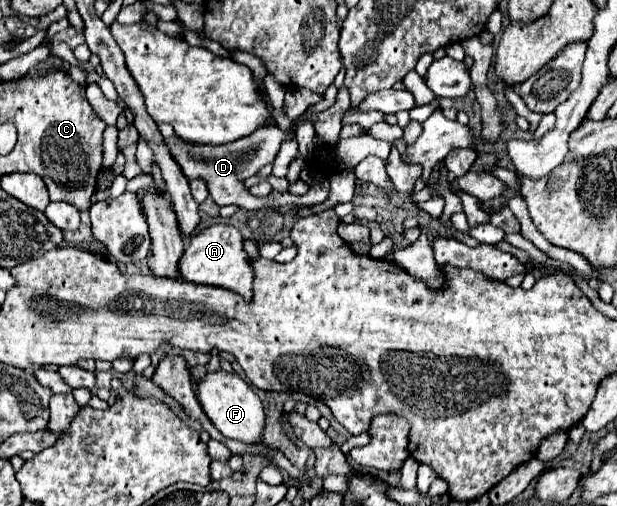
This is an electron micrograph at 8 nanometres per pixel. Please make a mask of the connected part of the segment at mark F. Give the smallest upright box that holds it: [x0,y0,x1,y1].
[198,369,266,443]

